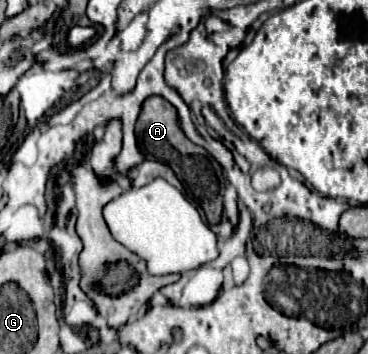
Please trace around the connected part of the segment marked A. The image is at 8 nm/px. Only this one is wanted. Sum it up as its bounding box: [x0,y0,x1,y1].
[135,96,225,224]

